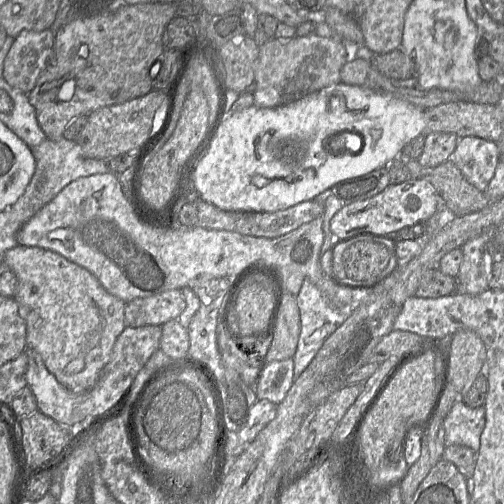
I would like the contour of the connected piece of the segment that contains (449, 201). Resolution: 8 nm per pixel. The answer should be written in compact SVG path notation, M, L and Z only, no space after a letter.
M402 158L412 178L429 182L441 196L454 216L462 216L487 207L492 201L467 181L451 161L438 166L424 167L417 159Z

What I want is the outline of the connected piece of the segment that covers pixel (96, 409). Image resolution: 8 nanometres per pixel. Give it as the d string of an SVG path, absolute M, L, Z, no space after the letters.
M159 325L126 327L118 336L110 360L103 368L98 381L86 392L73 392L60 384L46 368L40 354L27 346L24 351L28 359L26 381L36 397L38 411L71 428L85 426L92 418L109 415L117 409L112 408L123 400L135 377L151 355L159 349L161 334Z

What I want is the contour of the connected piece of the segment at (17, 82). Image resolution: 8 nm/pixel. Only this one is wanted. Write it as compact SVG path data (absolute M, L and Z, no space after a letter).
M23 30L13 39L3 63L3 77L12 87L28 94L53 57L55 33Z

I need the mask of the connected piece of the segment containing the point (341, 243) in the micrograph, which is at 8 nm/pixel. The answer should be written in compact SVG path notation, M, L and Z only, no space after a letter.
M371 233L360 234L336 241L331 250L332 273L327 274L327 277L338 284L357 287L360 290L375 287L399 267L395 241L384 236Z

